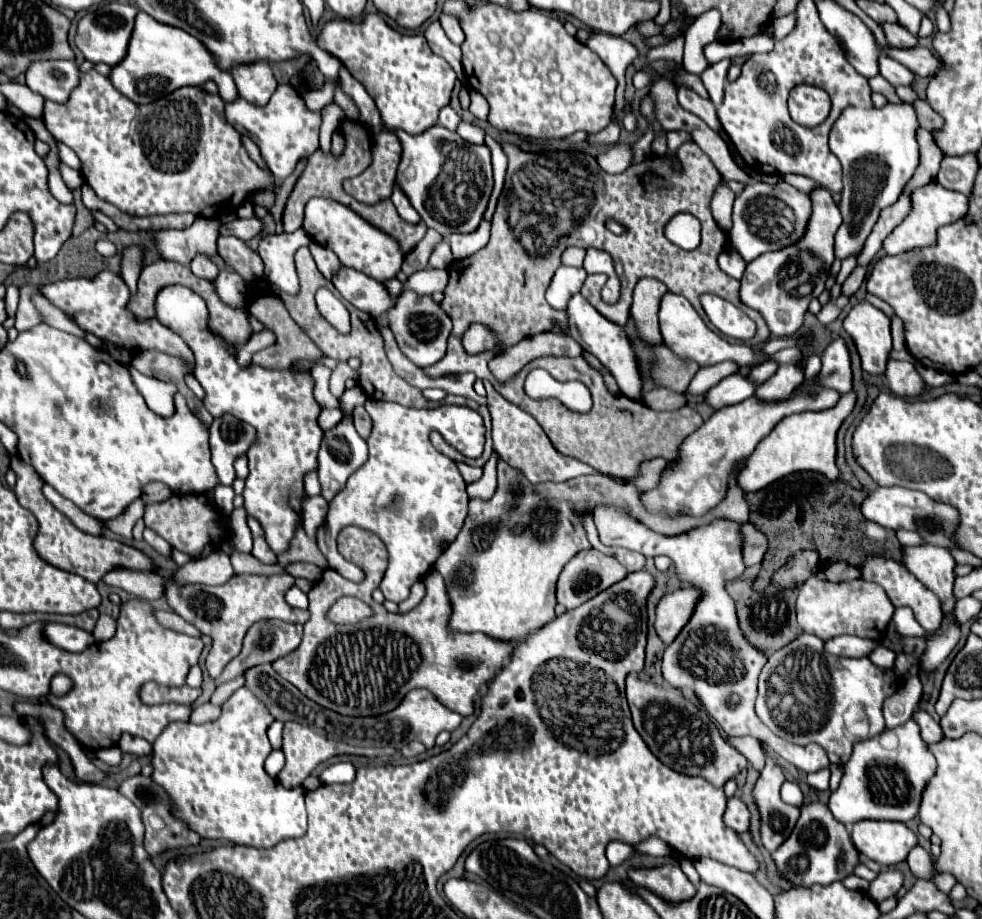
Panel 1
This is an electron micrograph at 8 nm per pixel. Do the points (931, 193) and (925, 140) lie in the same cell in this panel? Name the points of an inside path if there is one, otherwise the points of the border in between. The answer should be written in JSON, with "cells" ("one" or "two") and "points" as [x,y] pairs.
{"cells":"two","points":[[910,194],[913,193],[913,191],[916,188],[925,186],[926,184],[929,184],[930,182],[932,182],[932,180],[935,179]]}

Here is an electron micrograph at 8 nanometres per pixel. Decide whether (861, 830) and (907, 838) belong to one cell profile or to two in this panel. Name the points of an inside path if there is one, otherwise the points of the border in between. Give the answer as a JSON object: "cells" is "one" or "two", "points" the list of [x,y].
{"cells":"one","points":[[884,841]]}

